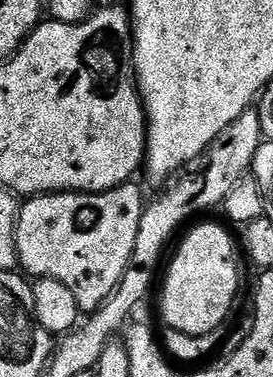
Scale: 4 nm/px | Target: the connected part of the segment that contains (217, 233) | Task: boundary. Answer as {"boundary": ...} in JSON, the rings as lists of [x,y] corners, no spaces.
{"boundary":[[[202,223],[199,227],[194,227],[186,235],[186,240],[178,247],[178,256],[170,263],[170,272],[166,275],[166,284],[162,287],[162,315],[166,318],[164,321],[166,327],[176,329],[180,333],[188,333],[189,335],[203,335],[212,329],[223,326],[230,315],[230,310],[234,307],[234,298],[238,295],[238,255],[234,252],[234,243],[236,247],[236,239],[229,235],[222,227],[217,227],[214,223]]]}

